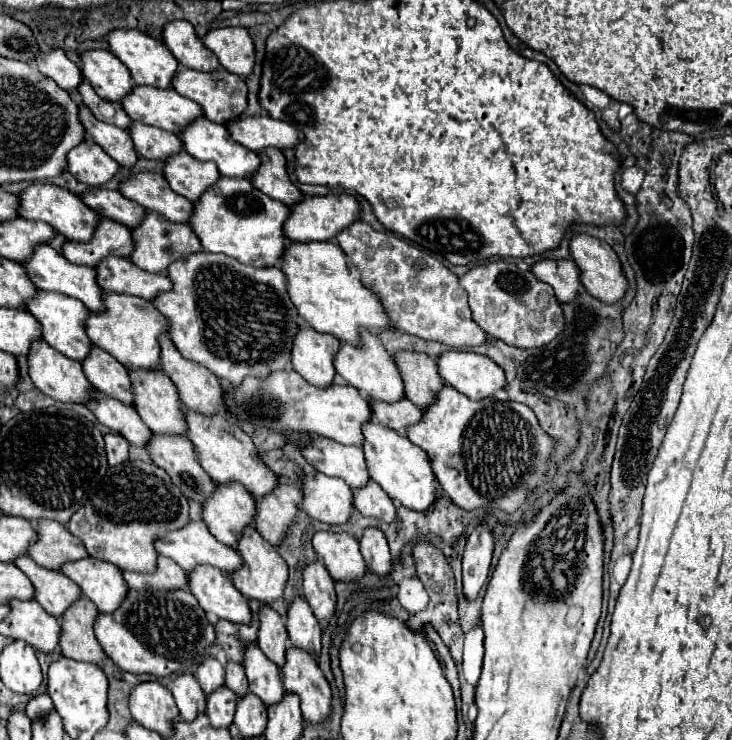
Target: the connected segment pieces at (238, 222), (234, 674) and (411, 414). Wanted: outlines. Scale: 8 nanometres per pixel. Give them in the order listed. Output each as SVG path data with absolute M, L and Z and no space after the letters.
M222 176L218 180L220 182L212 184L194 202L192 216L188 218L188 226L192 226L192 232L198 236L202 248L208 252L226 254L256 268L280 266L280 254L284 254L288 244L282 232L284 218L288 218L288 206L268 198L246 178Z
M226 662L224 664L226 668L226 686L230 690L234 690L238 696L244 696L248 692L248 680L246 680L246 674L244 674L244 668L242 664L236 664L236 662Z
M368 398L368 402L370 402L372 416L380 424L384 424L384 426L400 432L400 434L404 434L404 430L408 426L412 426L412 422L420 420L422 410L416 408L412 402L408 402L404 398L398 400L398 402L380 402L380 400L370 400Z

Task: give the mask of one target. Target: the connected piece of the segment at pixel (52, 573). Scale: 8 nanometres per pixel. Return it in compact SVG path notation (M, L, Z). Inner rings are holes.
M18 556L14 564L30 578L34 584L34 600L52 616L60 620L60 614L74 600L82 598L80 588L72 584L70 578L64 578L58 570L48 570L38 566L30 556Z

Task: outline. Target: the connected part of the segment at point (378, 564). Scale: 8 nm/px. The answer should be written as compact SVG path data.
M366 528L360 538L360 552L366 560L366 566L376 572L380 578L386 578L392 568L392 556L388 550L386 536L378 528Z

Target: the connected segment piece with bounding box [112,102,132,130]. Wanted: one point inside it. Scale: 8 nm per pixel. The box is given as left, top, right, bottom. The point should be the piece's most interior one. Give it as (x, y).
(120, 119)

